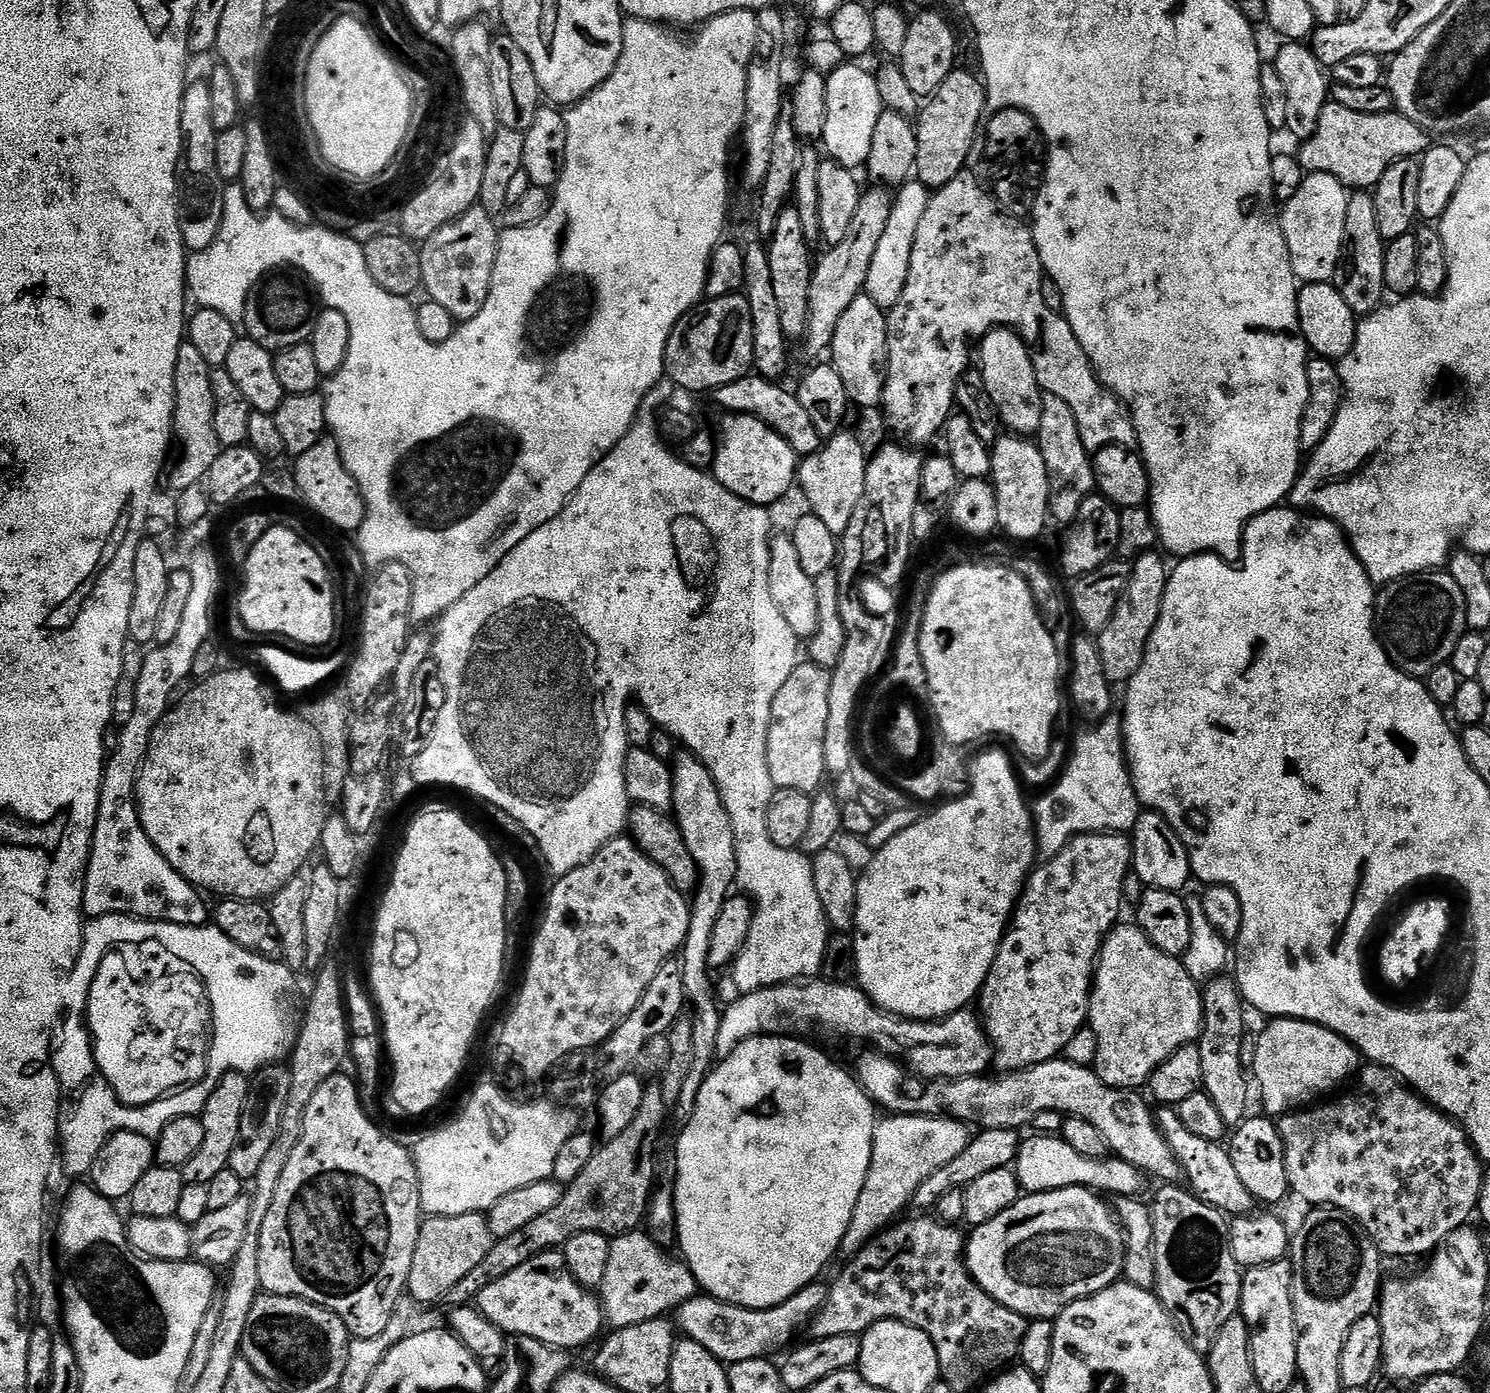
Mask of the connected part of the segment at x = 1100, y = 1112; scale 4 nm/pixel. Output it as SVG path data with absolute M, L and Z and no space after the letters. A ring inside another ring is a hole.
M864 1050L864 1053L856 1060L856 1068L854 1067L856 1079L864 1088L867 1096L871 1098L872 1103L883 1109L885 1113L898 1116L943 1116L969 1126L980 1124L976 1126L981 1129L1021 1130L1020 1128L1024 1127L1027 1129L1038 1114L1058 1111L1065 1117L1077 1116L1090 1122L1090 1126L1096 1127L1098 1134L1106 1138L1111 1155L1124 1159L1131 1166L1136 1167L1140 1173L1148 1176L1150 1174L1156 1180L1164 1180L1160 1182L1176 1182L1181 1179L1180 1160L1170 1150L1166 1138L1160 1133L1157 1117L1148 1109L1149 1101L1147 1099L1144 1101L1139 1091L1106 1086L1106 1082L1102 1082L1102 1078L1098 1078L1098 1074L1092 1068L1083 1068L1069 1060L1057 1058L1042 1062L1038 1066L1020 1068L1017 1072L1005 1072L997 1075L997 1080L992 1077L992 1074L963 1076L957 1080L943 1078L926 1080L919 1074L911 1076L899 1064L900 1062L899 1059L879 1050Z

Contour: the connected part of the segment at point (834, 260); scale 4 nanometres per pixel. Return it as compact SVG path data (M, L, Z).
M873 187L873 192L865 191L858 202L858 211L850 222L850 231L842 242L831 245L824 257L815 261L810 282L810 314L808 315L808 330L802 337L802 345L810 355L819 352L827 353L832 346L834 330L838 326L838 318L846 314L850 302L865 291L864 283L874 257L874 250L881 241L886 222L889 221L892 208L893 193L883 187Z

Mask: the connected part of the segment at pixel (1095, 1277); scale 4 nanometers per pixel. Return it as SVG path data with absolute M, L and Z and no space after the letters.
M1081 1187L1052 1189L1049 1192L1034 1192L1021 1195L1020 1199L1014 1202L1014 1206L1002 1210L1002 1214L998 1214L998 1218L994 1218L985 1224L977 1224L971 1229L972 1236L970 1232L966 1240L966 1267L968 1275L976 1281L978 1286L982 1286L982 1290L986 1290L986 1294L990 1294L1011 1312L1022 1314L1029 1321L1052 1320L1060 1315L1060 1311L1067 1304L1073 1304L1076 1300L1081 1300L1106 1290L1111 1284L1117 1283L1121 1279L1124 1270L1124 1233L1120 1227L1120 1221L1114 1215L1113 1209L1109 1205L1107 1208L1100 1200L1104 1201L1092 1189Z

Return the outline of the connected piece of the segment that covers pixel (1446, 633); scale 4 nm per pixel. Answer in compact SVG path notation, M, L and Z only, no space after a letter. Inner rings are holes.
M1446 570L1415 572L1413 576L1403 576L1401 580L1392 580L1383 585L1376 593L1376 634L1380 637L1380 645L1388 652L1398 667L1408 676L1426 678L1430 670L1449 663L1454 654L1454 646L1469 631L1466 622L1466 598L1462 598L1462 589L1454 582L1452 575Z

